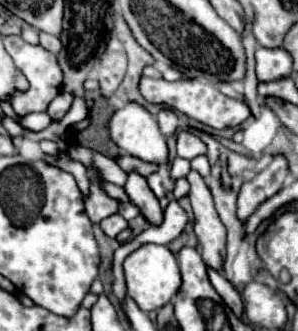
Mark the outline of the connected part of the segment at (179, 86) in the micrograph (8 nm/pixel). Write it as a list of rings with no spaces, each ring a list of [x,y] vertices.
[[[144,76],[140,82],[140,92],[148,102],[164,104],[168,108],[184,112],[186,116],[190,116],[190,118],[194,118],[210,128],[236,128],[250,116],[250,108],[244,100],[236,100],[236,98],[228,98],[228,96],[220,94],[210,82],[200,82],[200,80],[168,82],[162,78],[154,80],[154,78]]]

